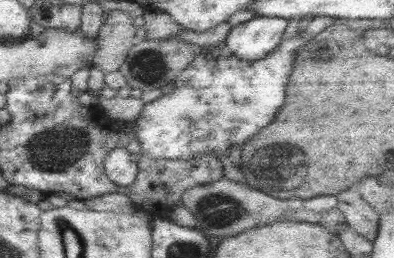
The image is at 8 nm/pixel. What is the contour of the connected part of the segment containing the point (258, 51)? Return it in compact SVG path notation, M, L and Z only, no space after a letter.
M255 17L231 28L225 37L225 48L242 61L260 61L277 49L286 27L287 19Z

